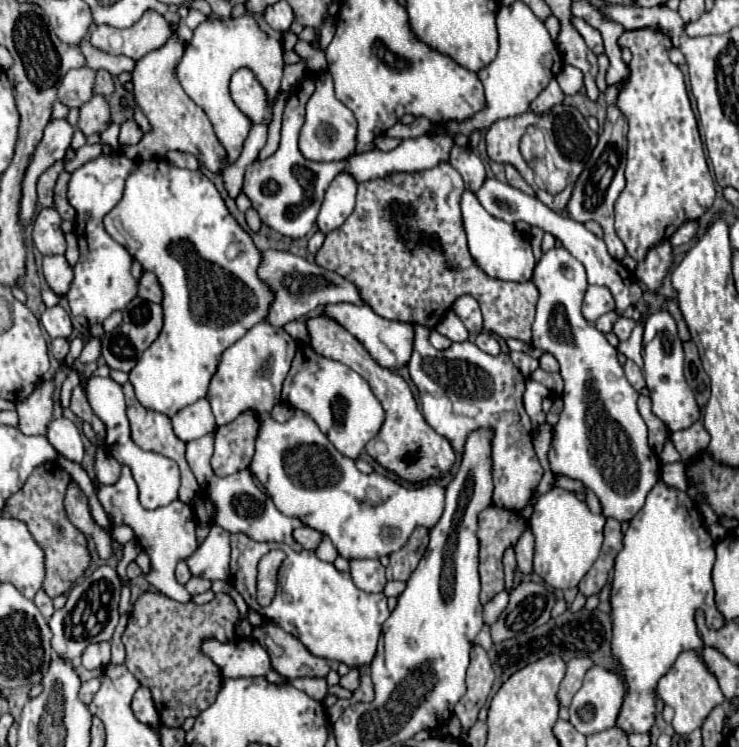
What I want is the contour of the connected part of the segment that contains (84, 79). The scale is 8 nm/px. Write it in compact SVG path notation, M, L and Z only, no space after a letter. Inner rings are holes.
M88 66L70 70L58 88L58 100L70 108L84 106L94 96L94 78L96 70Z

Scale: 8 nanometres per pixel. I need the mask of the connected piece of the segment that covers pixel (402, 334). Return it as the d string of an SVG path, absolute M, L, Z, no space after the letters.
M328 304L328 306L324 306L322 316L332 318L342 328L346 328L352 336L356 336L380 366L396 370L396 368L408 364L410 354L412 354L412 342L414 342L412 324L386 320L386 318L378 316L370 306L356 306L356 304Z

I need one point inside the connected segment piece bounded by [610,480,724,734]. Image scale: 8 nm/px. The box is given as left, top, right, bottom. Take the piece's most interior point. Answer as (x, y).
(662, 574)

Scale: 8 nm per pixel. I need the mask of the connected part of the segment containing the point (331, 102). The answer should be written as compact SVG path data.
M320 72L316 74L316 90L306 102L306 118L300 130L298 148L308 160L330 162L348 158L354 152L354 146L356 146L356 118L352 110L334 96L334 84L330 72Z

